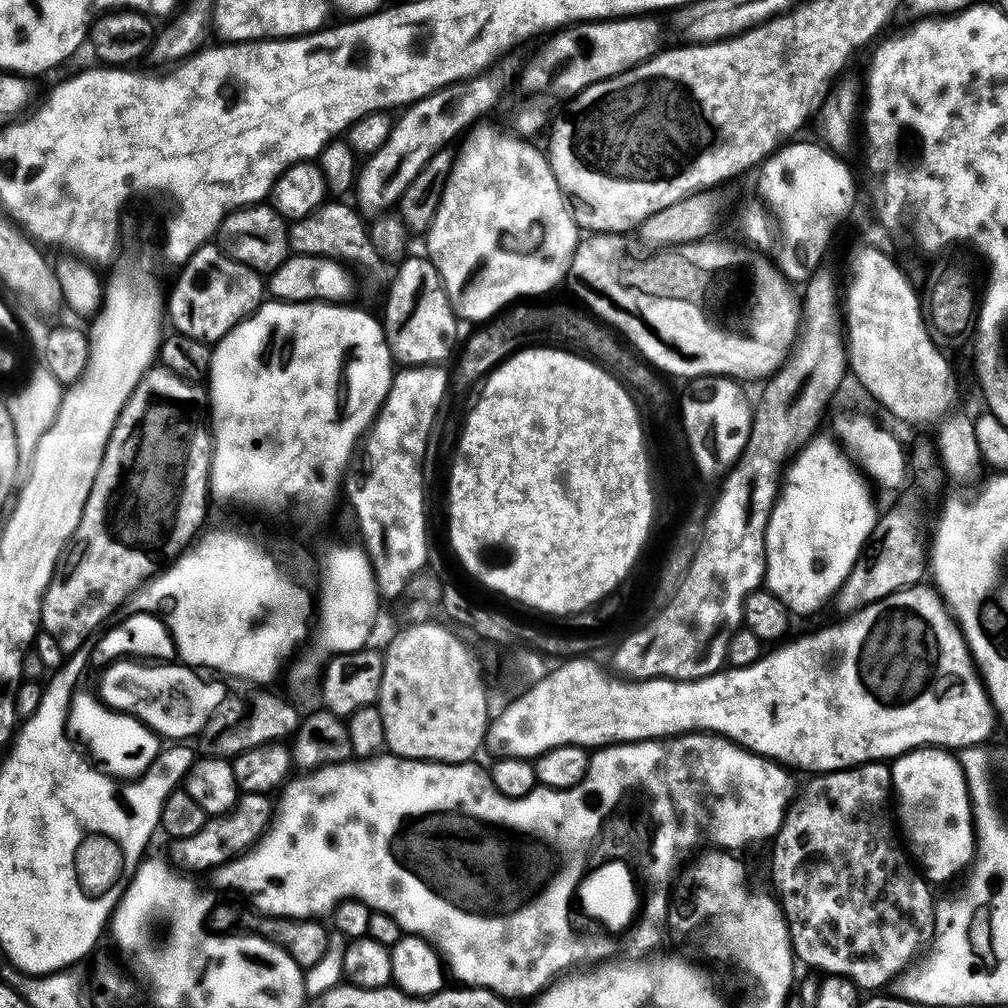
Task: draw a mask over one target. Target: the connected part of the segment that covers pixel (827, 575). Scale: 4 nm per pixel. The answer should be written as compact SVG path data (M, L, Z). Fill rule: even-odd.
M817 435L791 461L766 534L767 591L773 592L797 617L812 616L836 600L840 588L850 578L855 564L869 546L878 521L872 492L864 481L865 473L857 467L853 457L843 447L840 449L830 437L824 435Z

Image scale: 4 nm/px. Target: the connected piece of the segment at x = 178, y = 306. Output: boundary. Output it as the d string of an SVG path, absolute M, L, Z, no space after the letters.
M219 246L199 248L179 269L180 277L167 297L166 312L179 335L215 346L230 330L256 314L266 300L266 280L250 266L225 254Z

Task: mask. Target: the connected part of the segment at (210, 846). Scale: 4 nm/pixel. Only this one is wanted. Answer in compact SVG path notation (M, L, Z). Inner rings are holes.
M244 794L234 806L232 812L226 813L225 816L213 816L209 819L206 826L202 826L202 830L198 830L198 834L194 834L194 838L186 838L185 840L172 840L172 858L171 863L175 865L181 873L196 874L192 872L208 872L221 868L223 864L229 864L231 860L236 860L239 856L243 856L258 841L263 838L265 832L272 826L272 818L274 815L274 804L268 796L262 794Z

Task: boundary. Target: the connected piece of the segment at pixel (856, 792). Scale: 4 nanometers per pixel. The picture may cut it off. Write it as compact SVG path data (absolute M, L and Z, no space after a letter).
M887 763L859 764L856 768L847 768L841 772L816 774L809 780L812 781L802 788L799 795L795 797L794 803L789 807L780 833L774 837L774 843L771 845L771 847L773 846L772 874L776 878L777 888L780 890L778 901L788 922L789 934L792 938L792 951L795 953L795 959L801 965L804 963L808 968L818 968L828 976L841 976L854 982L856 987L865 993L876 994L887 989L884 987L888 983L889 987L893 981L903 976L909 965L921 955L922 949L931 941L936 930L937 901L932 900L933 889L924 879L921 869L910 859L909 853L898 835L898 828L894 823L892 769Z

